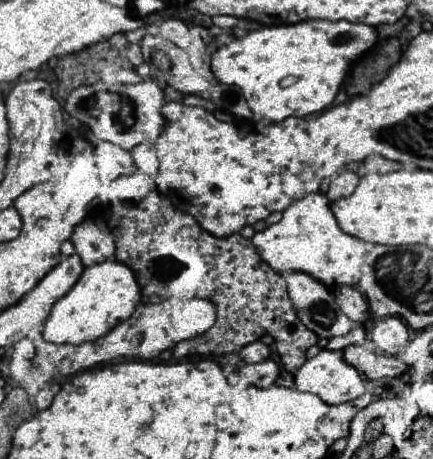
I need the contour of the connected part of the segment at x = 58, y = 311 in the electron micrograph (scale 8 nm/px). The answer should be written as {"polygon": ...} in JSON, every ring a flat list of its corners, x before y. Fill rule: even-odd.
{"polygon":[[104,260,100,264,84,268,80,280,60,300,56,300,48,320,40,328,40,334,52,344,82,344,100,340,116,324,128,320,138,302,140,292,132,278,132,272,116,260]]}

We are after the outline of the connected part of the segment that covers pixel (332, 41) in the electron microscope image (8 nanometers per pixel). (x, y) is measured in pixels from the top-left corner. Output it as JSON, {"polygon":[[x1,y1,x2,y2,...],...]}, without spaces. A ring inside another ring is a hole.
{"polygon":[[312,18,298,24,264,26,216,48,210,58,210,70,220,84,238,86,242,90,242,96,246,98,256,118,280,122,288,116,308,116,328,108,342,87,350,60,356,58,358,50,366,50,372,44,374,44,374,30,368,24]]}

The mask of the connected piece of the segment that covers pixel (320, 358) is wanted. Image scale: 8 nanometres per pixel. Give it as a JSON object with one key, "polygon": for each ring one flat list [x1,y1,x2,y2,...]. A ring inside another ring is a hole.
{"polygon":[[322,350,320,354,316,354,314,358,308,358,298,368,294,376,294,388,312,392,326,404,344,404,344,402,352,402,360,398,362,394,366,394,366,384,362,376,342,360,342,352,330,352,330,350]]}

